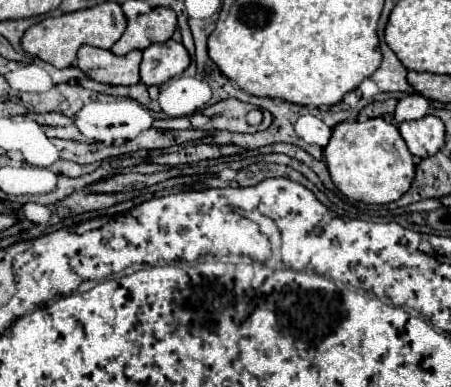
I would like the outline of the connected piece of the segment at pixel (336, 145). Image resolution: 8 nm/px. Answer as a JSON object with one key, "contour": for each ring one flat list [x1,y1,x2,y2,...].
{"contour":[[382,117,338,123,332,129,330,143,324,149,324,157,334,185,354,201,374,205,392,203,408,193,414,181,414,157,410,155,406,143,402,143,398,127]]}

